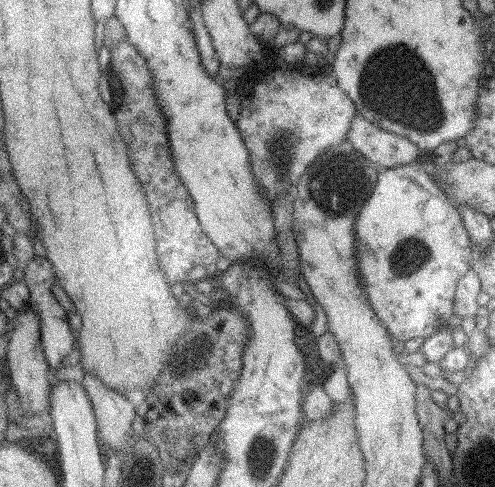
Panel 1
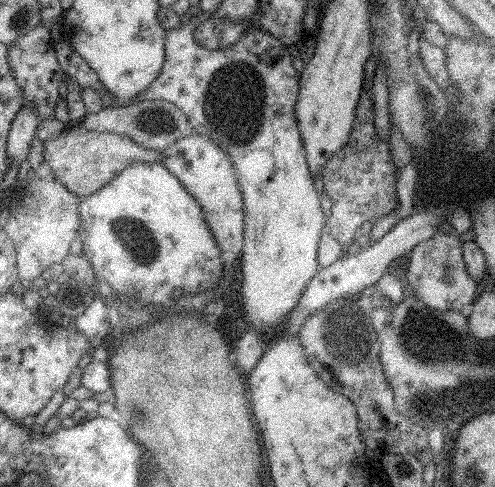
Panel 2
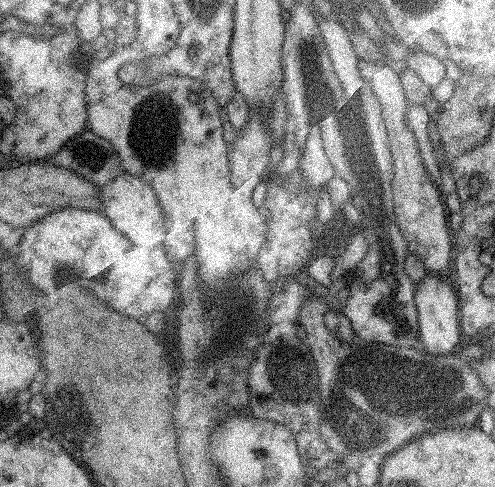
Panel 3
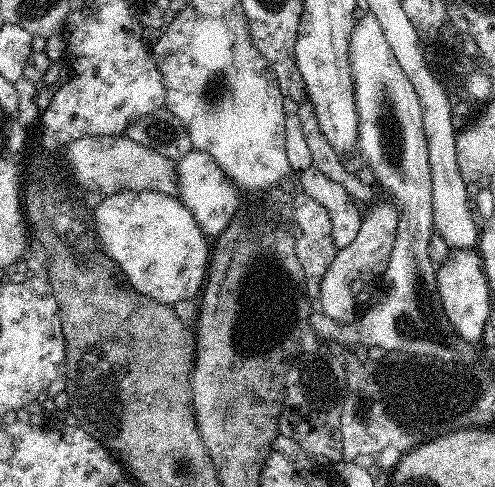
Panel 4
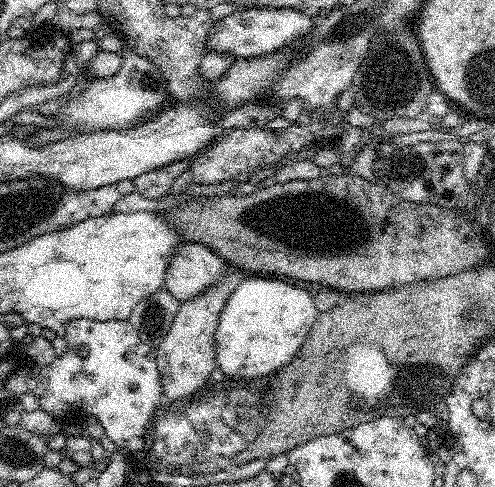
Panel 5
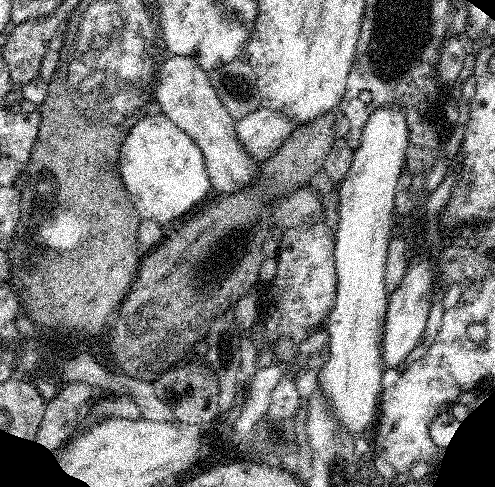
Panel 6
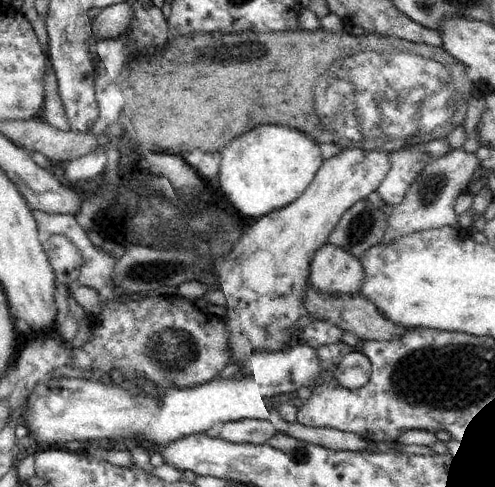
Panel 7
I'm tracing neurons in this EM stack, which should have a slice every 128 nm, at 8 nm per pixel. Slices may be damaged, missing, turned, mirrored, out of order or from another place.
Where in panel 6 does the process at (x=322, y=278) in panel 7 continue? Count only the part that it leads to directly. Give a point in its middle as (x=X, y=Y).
(x=263, y=132)

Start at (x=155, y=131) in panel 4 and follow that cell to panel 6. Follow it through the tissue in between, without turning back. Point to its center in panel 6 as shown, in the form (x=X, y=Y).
(x=233, y=82)

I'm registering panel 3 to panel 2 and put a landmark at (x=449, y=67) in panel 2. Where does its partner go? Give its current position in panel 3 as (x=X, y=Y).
(x=395, y=92)

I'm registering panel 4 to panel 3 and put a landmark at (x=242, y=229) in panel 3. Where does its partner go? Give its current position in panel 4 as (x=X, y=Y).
(x=273, y=223)

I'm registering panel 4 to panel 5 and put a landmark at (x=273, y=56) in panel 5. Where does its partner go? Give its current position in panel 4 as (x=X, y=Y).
(x=436, y=285)

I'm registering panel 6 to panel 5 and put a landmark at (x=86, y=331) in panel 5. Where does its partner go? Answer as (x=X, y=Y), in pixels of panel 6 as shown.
(x=253, y=18)

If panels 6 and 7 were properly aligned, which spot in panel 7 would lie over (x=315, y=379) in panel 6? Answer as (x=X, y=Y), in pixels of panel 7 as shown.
(x=106, y=373)

